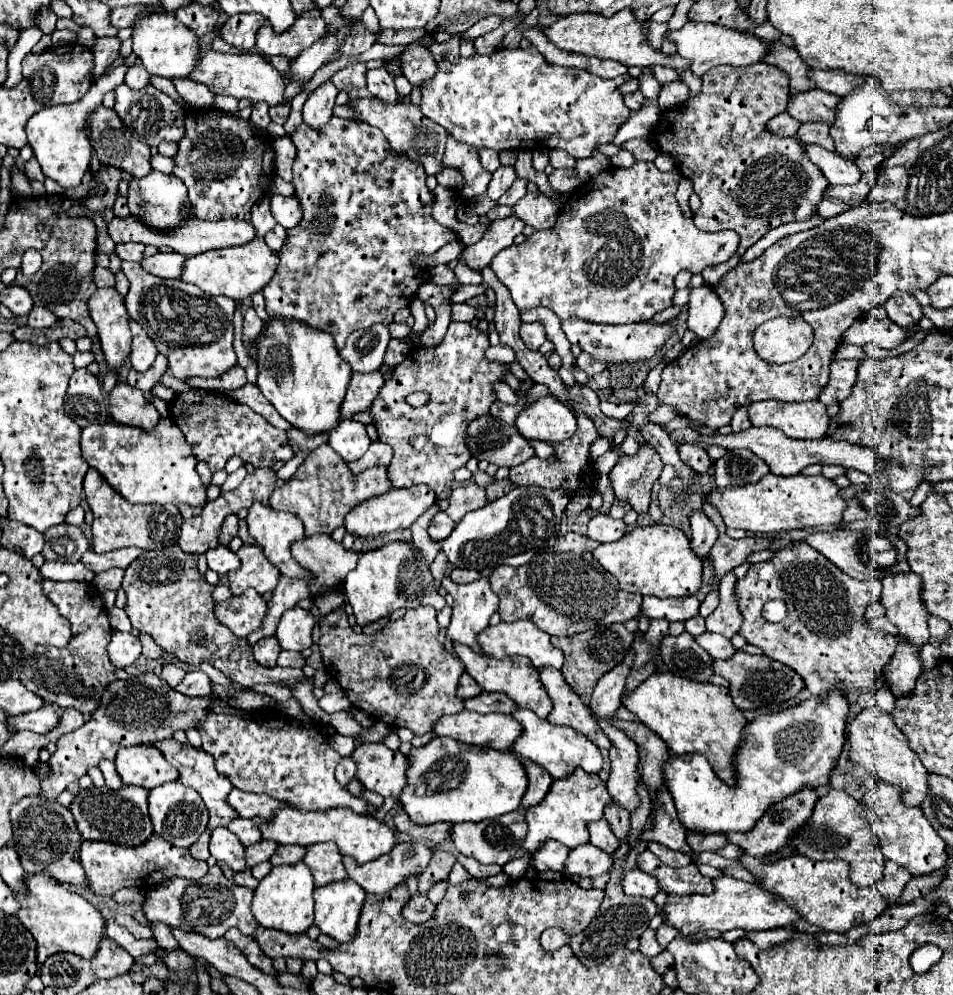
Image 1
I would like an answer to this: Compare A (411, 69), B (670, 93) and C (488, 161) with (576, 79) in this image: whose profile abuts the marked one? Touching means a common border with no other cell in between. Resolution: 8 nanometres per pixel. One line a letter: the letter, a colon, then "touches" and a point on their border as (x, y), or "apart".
A: touches (432, 78)
B: apart
C: touches (489, 148)

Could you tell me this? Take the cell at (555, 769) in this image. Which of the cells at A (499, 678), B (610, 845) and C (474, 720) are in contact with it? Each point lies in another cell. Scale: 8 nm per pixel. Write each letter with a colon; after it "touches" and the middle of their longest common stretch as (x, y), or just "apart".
A: touches (533, 712)
B: apart
C: touches (521, 726)

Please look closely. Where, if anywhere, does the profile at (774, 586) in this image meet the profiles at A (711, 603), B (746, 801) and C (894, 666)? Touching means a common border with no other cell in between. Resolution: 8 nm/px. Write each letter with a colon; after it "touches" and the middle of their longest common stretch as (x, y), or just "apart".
A: apart
B: touches (830, 692)
C: touches (889, 659)

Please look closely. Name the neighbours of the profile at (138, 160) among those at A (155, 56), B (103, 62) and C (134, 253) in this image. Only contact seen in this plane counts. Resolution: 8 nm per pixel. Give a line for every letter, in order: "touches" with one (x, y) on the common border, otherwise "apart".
A: apart
B: apart
C: apart

